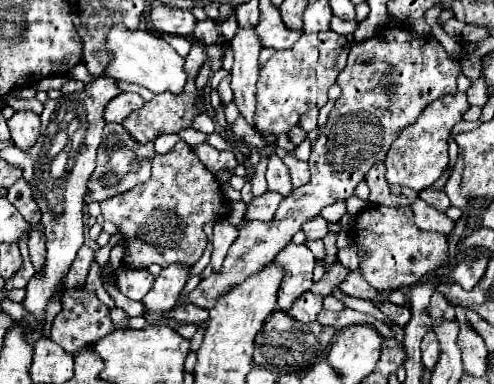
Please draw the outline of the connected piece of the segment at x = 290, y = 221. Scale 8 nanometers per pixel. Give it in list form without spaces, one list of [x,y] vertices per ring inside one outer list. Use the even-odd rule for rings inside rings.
[[[386,27],[372,39],[352,43],[348,65],[336,81],[342,87],[342,95],[336,99],[326,125],[318,129],[318,137],[312,141],[312,153],[308,159],[312,173],[310,183],[294,189],[292,195],[280,203],[272,221],[242,221],[238,225],[238,239],[230,247],[222,271],[202,279],[188,295],[190,303],[202,309],[212,309],[220,295],[272,263],[276,253],[292,241],[304,221],[320,215],[326,205],[346,201],[368,169],[386,159],[394,137],[398,137],[406,125],[414,123],[426,105],[442,95],[458,91],[458,75],[460,63],[450,59],[432,35],[418,37],[408,29]]]

